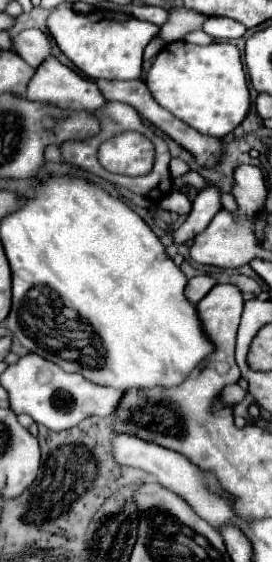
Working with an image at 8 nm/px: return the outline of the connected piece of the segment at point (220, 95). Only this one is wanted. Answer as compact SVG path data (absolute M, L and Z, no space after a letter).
M167 43L155 57L145 81L153 99L161 107L171 111L193 129L219 139L241 125L251 105L245 73L241 69L241 55L231 43Z

